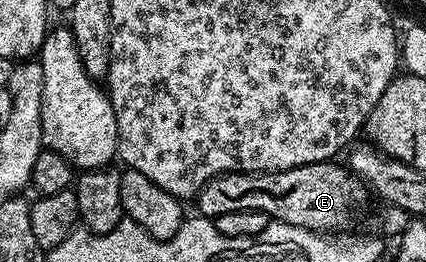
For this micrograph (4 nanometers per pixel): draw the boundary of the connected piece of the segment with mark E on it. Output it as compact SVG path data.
M326 161L324 163L312 163L311 165L303 165L302 167L292 167L286 171L262 171L260 173L256 171L226 171L223 175L216 175L211 177L205 182L201 187L201 192L195 196L195 204L202 216L208 217L212 220L217 220L220 215L227 213L228 211L262 211L267 213L270 220L276 221L278 223L286 223L287 225L295 225L296 227L305 227L309 231L315 231L318 233L337 233L341 226L349 219L349 210L352 209L356 203L361 203L367 196L367 188L364 183L361 182L358 176L352 174L348 166L342 165L341 167L337 164L337 161Z

